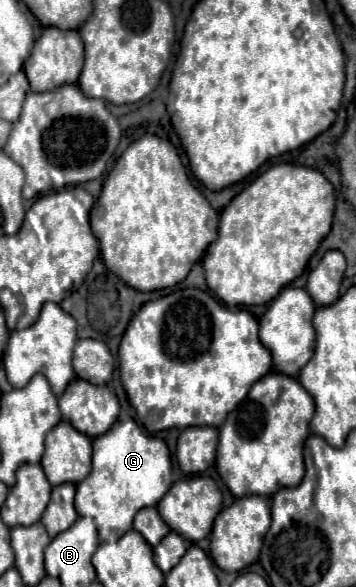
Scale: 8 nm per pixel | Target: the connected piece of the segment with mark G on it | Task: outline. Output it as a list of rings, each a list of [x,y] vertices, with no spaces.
[[[134,420],[116,422],[112,430],[94,438],[94,456],[90,476],[76,486],[76,512],[78,516],[88,516],[96,522],[102,542],[116,542],[122,534],[132,528],[132,518],[140,508],[156,506],[160,498],[168,492],[172,484],[172,459],[170,450],[164,440],[150,440]]]

